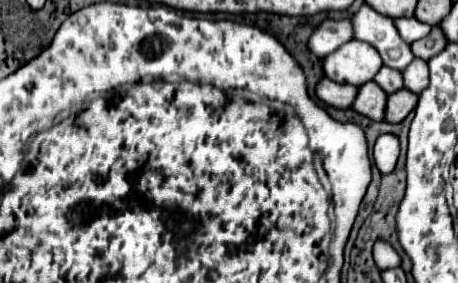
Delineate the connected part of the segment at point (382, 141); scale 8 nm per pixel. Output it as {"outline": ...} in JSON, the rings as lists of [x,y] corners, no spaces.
{"outline":[[[380,135],[374,145],[374,163],[382,175],[394,171],[400,157],[400,141],[396,135]]]}

